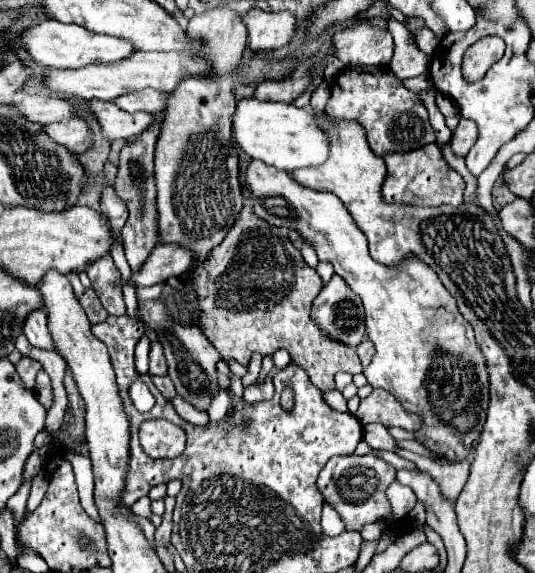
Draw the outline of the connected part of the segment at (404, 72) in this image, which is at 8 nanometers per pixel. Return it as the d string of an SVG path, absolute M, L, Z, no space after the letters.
M388 19L388 31L394 37L396 53L392 57L390 69L394 75L400 79L410 79L418 77L428 71L428 55L418 49L418 45L412 41L410 31L396 19Z

